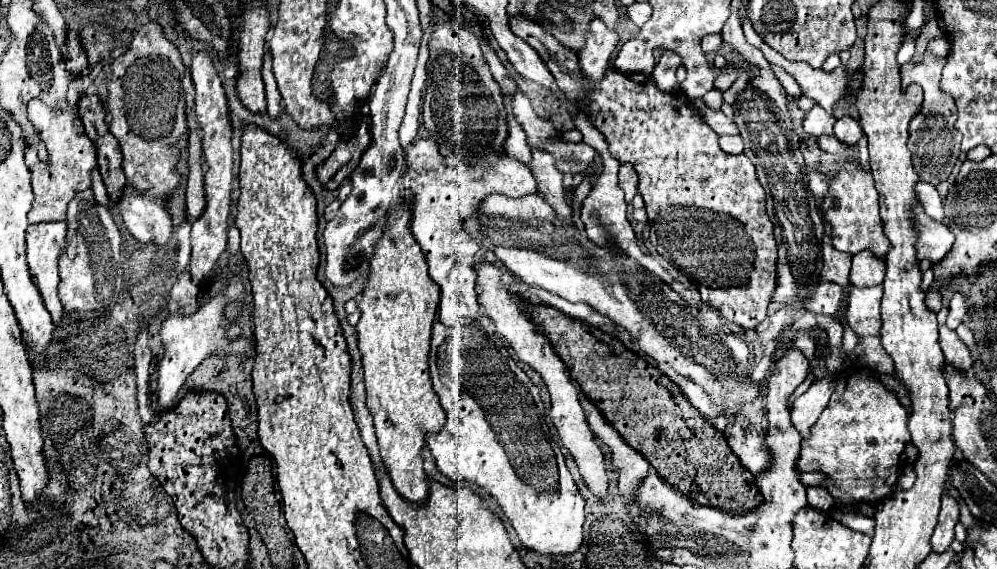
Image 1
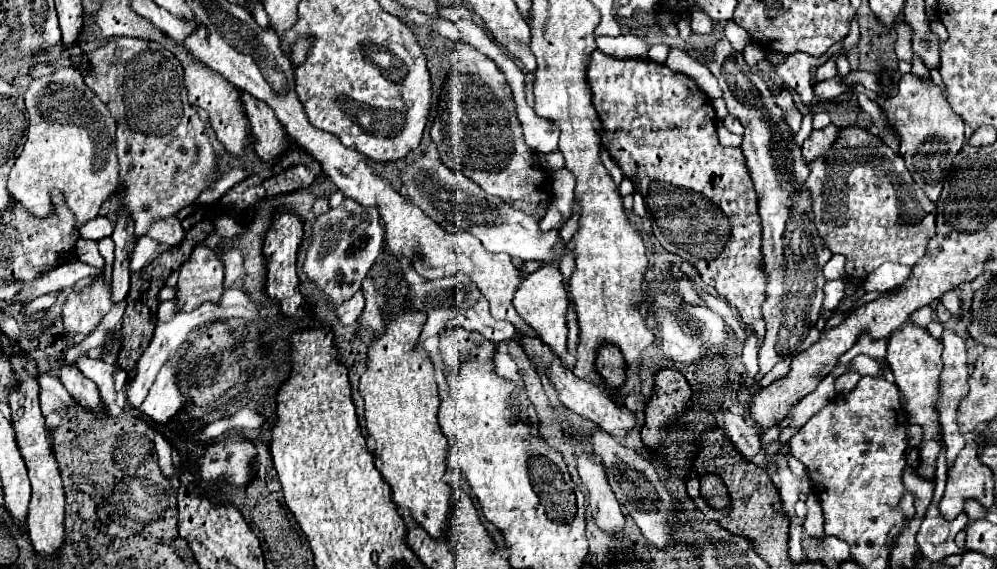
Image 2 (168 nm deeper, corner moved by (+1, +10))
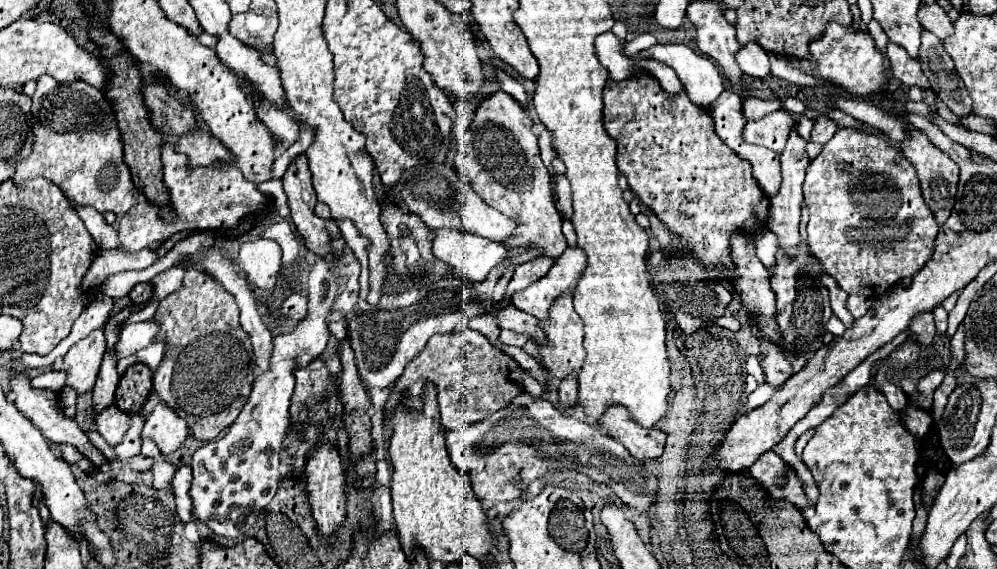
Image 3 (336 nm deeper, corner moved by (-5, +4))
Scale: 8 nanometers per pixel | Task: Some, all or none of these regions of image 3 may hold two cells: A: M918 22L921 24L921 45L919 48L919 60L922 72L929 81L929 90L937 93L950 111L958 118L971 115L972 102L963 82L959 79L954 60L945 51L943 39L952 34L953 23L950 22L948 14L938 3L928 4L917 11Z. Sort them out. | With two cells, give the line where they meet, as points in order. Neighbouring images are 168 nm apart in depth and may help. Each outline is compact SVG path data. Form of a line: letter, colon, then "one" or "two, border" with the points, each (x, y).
A: two, border (921, 27), (923, 26), (942, 39)

